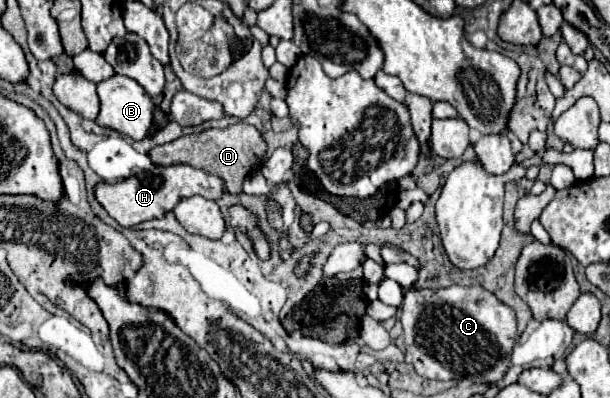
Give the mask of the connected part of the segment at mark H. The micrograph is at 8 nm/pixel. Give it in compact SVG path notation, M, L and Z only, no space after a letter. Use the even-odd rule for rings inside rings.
M173 164L173 166L153 166L141 176L131 176L115 184L99 182L95 186L95 198L109 212L109 216L113 216L121 226L129 228L143 220L161 218L165 212L173 210L175 204L185 196L199 194L207 200L217 200L223 194L223 190L225 186L217 176L201 172L189 164Z

